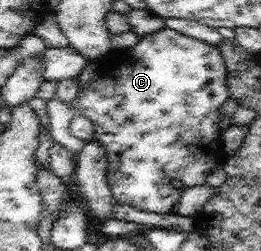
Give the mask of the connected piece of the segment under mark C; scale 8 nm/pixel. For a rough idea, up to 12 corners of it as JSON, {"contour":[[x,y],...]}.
{"contour":[[167,27],[76,104],[118,203],[174,212],[218,167],[221,49]]}

